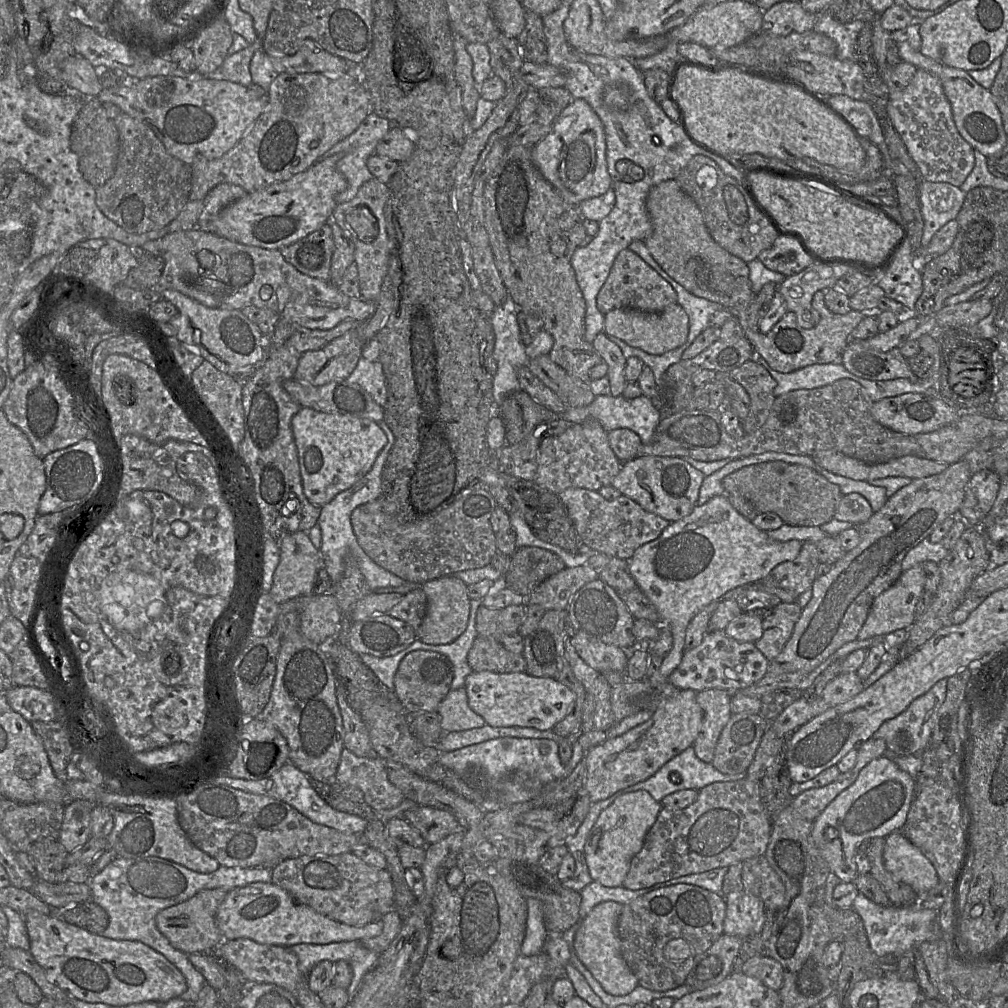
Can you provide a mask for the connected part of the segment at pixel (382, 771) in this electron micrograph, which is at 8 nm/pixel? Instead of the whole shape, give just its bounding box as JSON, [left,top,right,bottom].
[334,748,405,812]

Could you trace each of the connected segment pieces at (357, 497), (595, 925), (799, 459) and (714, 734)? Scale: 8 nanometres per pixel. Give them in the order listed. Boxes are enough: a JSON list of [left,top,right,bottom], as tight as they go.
[[318,441,405,591],[575,901,639,996],[697,451,819,505],[693,689,733,763]]

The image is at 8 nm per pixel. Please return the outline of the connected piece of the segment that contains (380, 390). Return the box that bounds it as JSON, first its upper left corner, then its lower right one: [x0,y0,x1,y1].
[345,357,387,407]

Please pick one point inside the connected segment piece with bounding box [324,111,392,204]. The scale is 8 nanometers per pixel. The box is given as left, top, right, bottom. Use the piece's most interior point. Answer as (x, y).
(355, 149)

